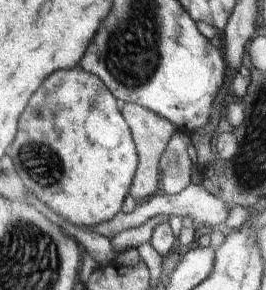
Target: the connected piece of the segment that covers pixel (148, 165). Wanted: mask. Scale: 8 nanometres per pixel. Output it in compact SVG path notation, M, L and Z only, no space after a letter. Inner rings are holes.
M126 102L119 104L118 109L131 132L137 154L137 167L130 183L128 195L139 203L150 198L152 195L156 195L156 190L158 191L158 159L165 149L168 139L176 132L176 128L164 117L134 103Z

